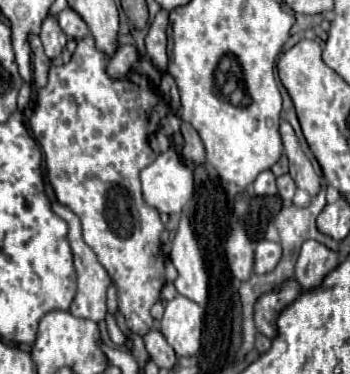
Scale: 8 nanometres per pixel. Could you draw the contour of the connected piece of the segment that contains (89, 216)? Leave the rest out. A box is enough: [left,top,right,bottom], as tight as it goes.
[28,35,170,335]

